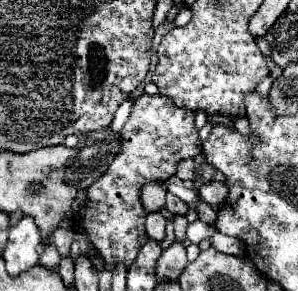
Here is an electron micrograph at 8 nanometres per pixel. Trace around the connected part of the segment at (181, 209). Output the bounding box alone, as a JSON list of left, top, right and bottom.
[167,193,189,215]

